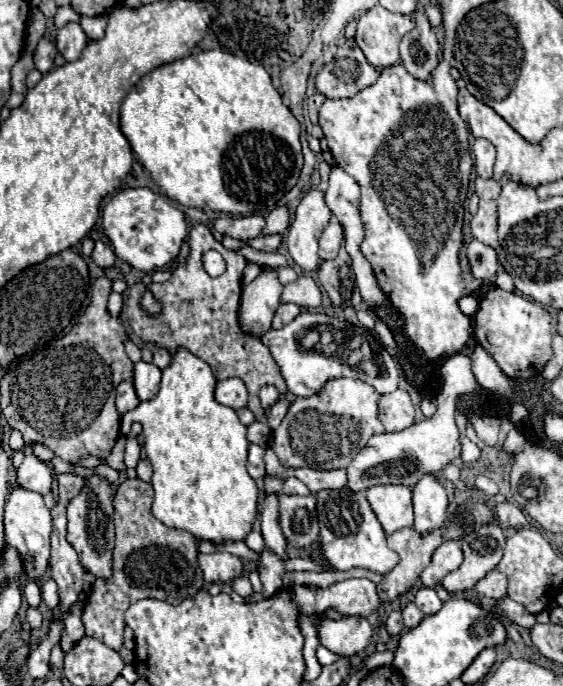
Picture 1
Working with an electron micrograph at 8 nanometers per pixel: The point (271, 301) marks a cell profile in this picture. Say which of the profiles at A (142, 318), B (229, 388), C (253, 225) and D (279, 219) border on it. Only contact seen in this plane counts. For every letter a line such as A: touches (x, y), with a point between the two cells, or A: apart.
A: touches (238, 317)
B: apart
C: apart
D: apart

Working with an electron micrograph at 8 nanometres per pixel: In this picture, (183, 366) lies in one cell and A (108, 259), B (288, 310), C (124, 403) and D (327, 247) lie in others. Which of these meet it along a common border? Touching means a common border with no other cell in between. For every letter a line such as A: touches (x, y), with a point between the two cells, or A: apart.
A: apart
B: apart
C: touches (132, 408)
D: apart

